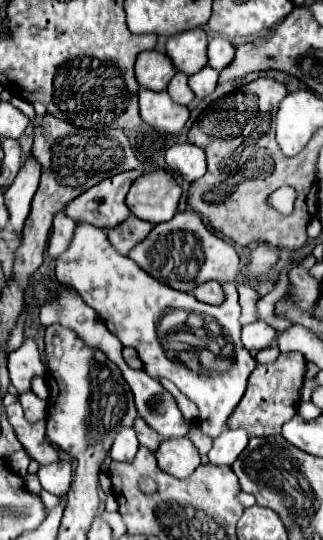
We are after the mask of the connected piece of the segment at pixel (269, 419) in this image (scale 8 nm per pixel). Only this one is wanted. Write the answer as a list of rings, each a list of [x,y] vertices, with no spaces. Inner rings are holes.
[[[300,352],[280,354],[272,364],[258,364],[256,370],[248,378],[248,388],[240,406],[232,412],[228,420],[230,428],[244,428],[250,436],[274,436],[280,434],[282,424],[286,424],[298,408],[300,386],[304,382],[306,360]]]

